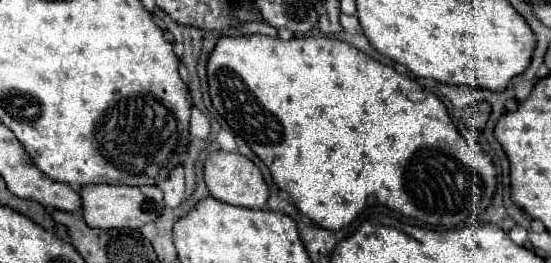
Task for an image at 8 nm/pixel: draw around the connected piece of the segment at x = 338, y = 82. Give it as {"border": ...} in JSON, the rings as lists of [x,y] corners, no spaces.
{"border":[[[267,35],[219,37],[215,49],[207,59],[207,83],[209,83],[209,95],[215,111],[225,119],[231,131],[237,137],[241,137],[251,147],[251,151],[267,165],[267,169],[271,171],[273,183],[281,191],[287,191],[293,203],[299,207],[299,211],[319,227],[341,229],[349,225],[363,209],[381,203],[397,213],[415,217],[429,225],[437,225],[439,221],[439,225],[445,225],[445,227],[465,227],[473,223],[473,219],[481,215],[491,203],[491,197],[495,193],[493,163],[481,149],[473,151],[467,145],[467,141],[457,133],[439,97],[435,97],[431,91],[425,91],[409,75],[401,75],[393,67],[381,65],[379,61],[367,57],[365,53],[361,53],[349,43],[343,43],[331,37],[293,37],[293,39],[279,39],[279,37],[267,37]]]}

